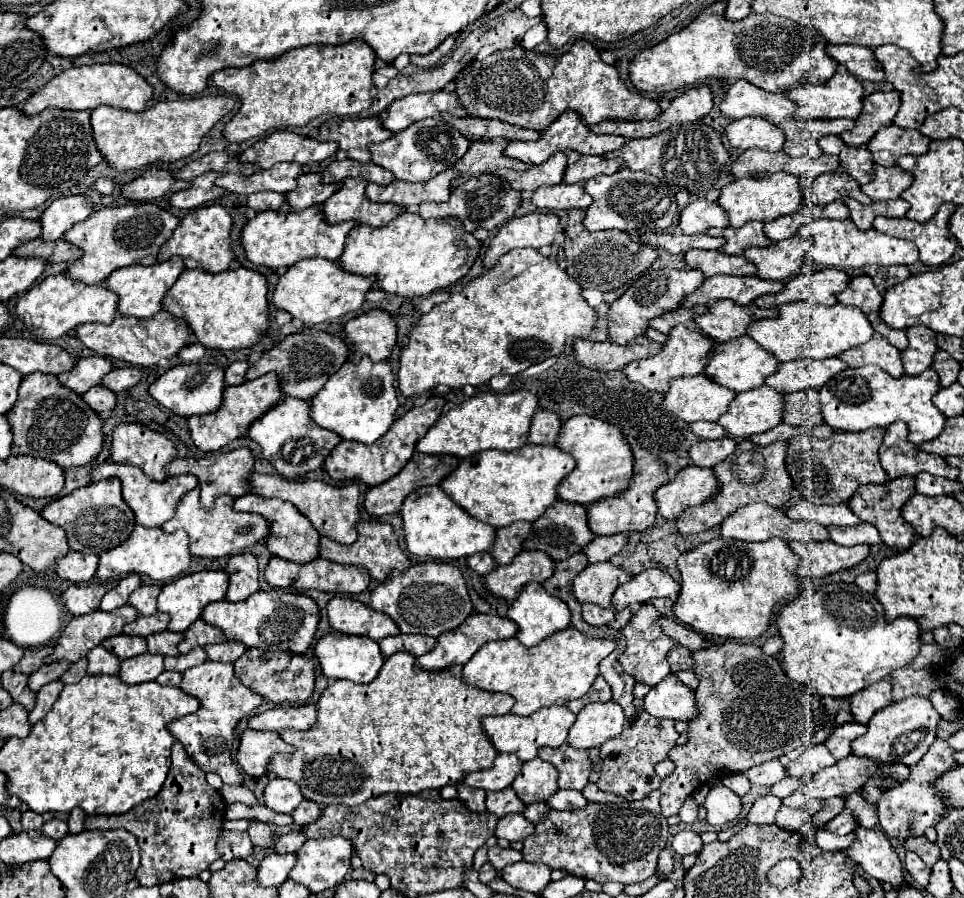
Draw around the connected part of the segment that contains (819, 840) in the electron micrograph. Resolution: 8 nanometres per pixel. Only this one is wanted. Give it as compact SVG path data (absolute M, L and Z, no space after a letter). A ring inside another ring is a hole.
M820 829L816 833L816 844L825 851L834 851L837 849L846 849L854 841L854 832L845 836L838 837L834 833L825 829Z

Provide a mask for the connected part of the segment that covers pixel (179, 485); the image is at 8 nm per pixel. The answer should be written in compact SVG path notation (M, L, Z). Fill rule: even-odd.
M100 463L98 467L94 467L90 471L90 481L104 481L106 477L116 477L122 483L122 497L126 501L126 505L134 511L136 515L136 523L144 525L144 527L162 527L168 519L174 517L176 505L178 501L196 487L196 477L194 475L178 475L178 477L168 477L166 481L158 483L148 479L146 475L142 475L142 471L138 467L132 465L116 465L116 463Z

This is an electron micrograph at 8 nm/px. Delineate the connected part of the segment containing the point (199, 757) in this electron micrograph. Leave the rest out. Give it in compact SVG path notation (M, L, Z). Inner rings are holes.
M206 661L202 665L186 669L182 673L180 689L196 697L200 701L200 707L196 713L184 715L168 723L168 731L174 735L174 739L178 739L184 745L184 749L200 769L204 769L206 773L220 775L220 779L226 785L242 785L244 777L238 773L230 757L234 745L234 727L242 717L250 717L256 713L256 707L262 703L262 697L240 683L230 663L214 661Z

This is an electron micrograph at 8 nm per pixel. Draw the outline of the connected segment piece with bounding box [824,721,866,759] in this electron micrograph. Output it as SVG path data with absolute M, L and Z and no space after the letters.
M844 723L840 727L836 727L836 731L826 739L826 747L828 751L836 757L836 759L844 759L850 755L850 745L856 737L864 735L866 733L866 725L860 725L860 723Z

